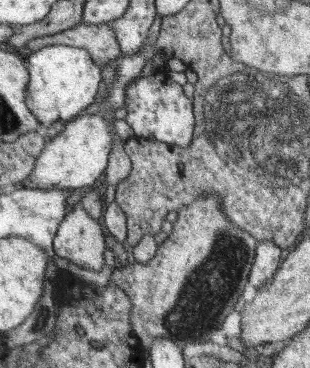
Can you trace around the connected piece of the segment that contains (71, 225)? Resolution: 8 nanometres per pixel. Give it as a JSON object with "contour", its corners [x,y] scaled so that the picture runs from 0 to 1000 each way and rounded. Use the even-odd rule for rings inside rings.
{"contour":[[[261,552],[216,579],[174,641],[174,685],[287,739],[332,731],[348,663],[339,617]]]}

